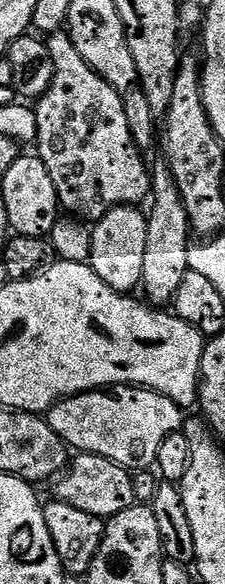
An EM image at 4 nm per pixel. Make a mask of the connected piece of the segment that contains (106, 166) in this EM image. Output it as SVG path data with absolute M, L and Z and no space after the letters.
M69 32L49 34L46 41L48 51L52 55L52 67L54 68L54 78L48 87L48 91L44 96L38 98L33 106L36 115L36 131L38 139L36 142L36 155L44 163L44 167L48 167L48 175L52 175L52 187L56 187L56 195L58 196L58 204L69 216L81 218L87 223L97 223L104 215L108 215L108 211L113 209L122 209L123 207L138 207L143 204L151 196L150 178L151 170L148 168L148 161L144 158L143 150L139 149L137 143L132 139L132 131L128 131L128 115L124 115L124 97L123 94L117 93L114 88L104 79L100 79L100 75L96 75L96 71L92 71L92 67L88 67L88 63L84 63L84 59L80 55L80 51L76 51L76 47L72 43Z

